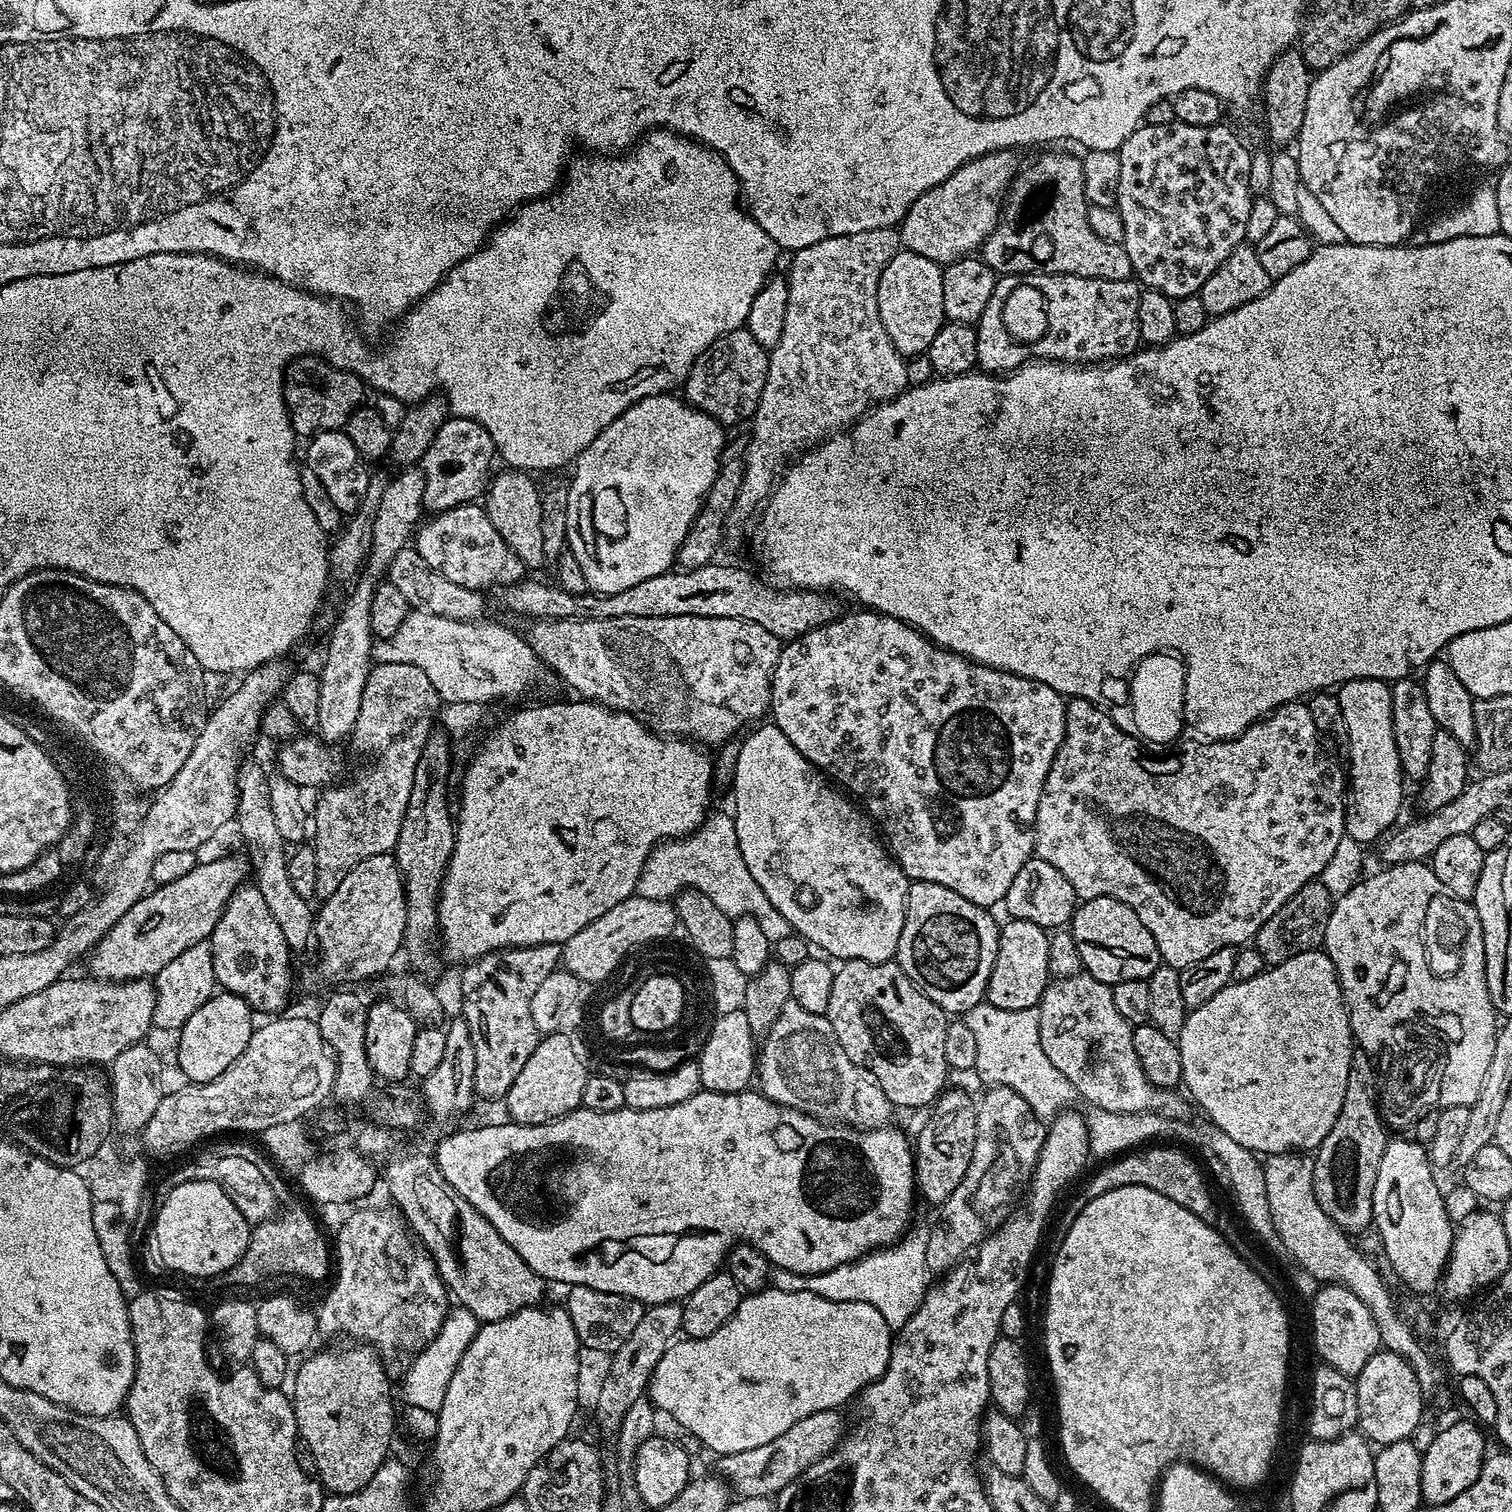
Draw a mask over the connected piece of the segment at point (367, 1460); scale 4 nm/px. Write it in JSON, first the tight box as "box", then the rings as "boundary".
{"box":[290,1342,398,1496],"boundary":[[[352,1342],[349,1348],[328,1348],[325,1352],[313,1351],[307,1358],[309,1360],[301,1359],[299,1361],[300,1369],[295,1369],[294,1379],[291,1381],[292,1392],[290,1391],[290,1399],[292,1402],[292,1409],[294,1410],[294,1418],[296,1419],[296,1431],[299,1439],[308,1443],[308,1452],[312,1455],[312,1460],[316,1463],[315,1475],[318,1477],[321,1485],[331,1495],[341,1496],[342,1494],[354,1494],[358,1490],[362,1490],[362,1486],[366,1486],[366,1482],[370,1482],[370,1478],[374,1478],[374,1474],[378,1474],[378,1470],[383,1466],[385,1460],[389,1459],[390,1452],[388,1447],[392,1444],[392,1431],[398,1428],[398,1408],[392,1405],[392,1386],[393,1381],[389,1379],[384,1364],[380,1361],[374,1347],[369,1346],[364,1342]]]}

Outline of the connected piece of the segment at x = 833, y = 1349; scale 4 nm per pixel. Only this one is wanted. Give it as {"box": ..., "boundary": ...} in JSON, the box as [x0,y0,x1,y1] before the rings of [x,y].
{"box":[646,1286,894,1457],"boundary":[[[771,1286],[762,1292],[753,1292],[741,1299],[738,1310],[726,1322],[726,1326],[718,1326],[714,1334],[701,1340],[677,1339],[668,1347],[666,1354],[662,1354],[662,1362],[654,1370],[652,1380],[648,1383],[646,1395],[655,1404],[661,1413],[669,1412],[686,1431],[692,1436],[697,1436],[710,1451],[716,1452],[717,1457],[738,1454],[742,1450],[754,1450],[754,1446],[766,1446],[766,1442],[774,1442],[778,1434],[786,1434],[794,1422],[802,1422],[802,1418],[810,1418],[810,1414],[818,1414],[822,1410],[843,1409],[843,1404],[848,1399],[859,1397],[867,1384],[873,1384],[886,1370],[892,1353],[894,1329],[870,1306],[870,1302],[834,1302],[830,1298],[822,1298],[818,1294],[809,1292],[787,1292]]]}

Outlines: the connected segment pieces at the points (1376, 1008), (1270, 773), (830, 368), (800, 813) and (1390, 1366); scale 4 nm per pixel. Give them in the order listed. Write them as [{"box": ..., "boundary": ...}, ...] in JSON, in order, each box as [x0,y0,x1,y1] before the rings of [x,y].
[{"box":[1322,862,1498,1109],"boundary":[[[1424,862],[1394,864],[1384,870],[1385,872],[1374,873],[1369,880],[1361,879],[1345,896],[1339,897],[1333,903],[1332,913],[1326,922],[1322,948],[1336,967],[1344,1005],[1348,1008],[1353,1041],[1358,1045],[1359,1051],[1376,1054],[1382,1048],[1380,1028],[1391,1030],[1409,1022],[1424,1021],[1428,1016],[1440,1016],[1440,1012],[1452,1012],[1452,1024],[1444,1024],[1438,1030],[1443,1039],[1444,1036],[1448,1039],[1440,1104],[1446,1108],[1462,1106],[1469,1109],[1474,1102],[1478,1102],[1478,1094],[1482,1090],[1482,1082],[1486,1079],[1490,1058],[1494,1054],[1498,1027],[1498,1013],[1486,986],[1482,922],[1474,910],[1468,912],[1470,934],[1468,944],[1464,947],[1464,968],[1460,968],[1460,972],[1456,972],[1452,980],[1435,980],[1428,976],[1428,968],[1424,968],[1424,956],[1420,953],[1416,931],[1420,916],[1426,915],[1427,904],[1441,899],[1444,892],[1442,882],[1438,882],[1438,874],[1434,874],[1432,867]]]},{"box":[1035,699,1346,968],"boundary":[[[1069,699],[1066,704],[1064,741],[1054,754],[1050,774],[1046,774],[1046,782],[1042,786],[1042,798],[1038,798],[1035,855],[1050,862],[1050,866],[1057,868],[1066,877],[1066,882],[1074,886],[1077,901],[1109,896],[1130,906],[1130,910],[1138,914],[1142,926],[1146,926],[1146,930],[1154,934],[1161,961],[1172,968],[1194,966],[1194,962],[1202,962],[1202,958],[1214,954],[1214,950],[1239,949],[1255,941],[1258,930],[1262,930],[1270,914],[1277,912],[1294,893],[1302,890],[1306,882],[1315,880],[1322,874],[1323,867],[1333,857],[1338,842],[1346,835],[1346,772],[1341,761],[1339,764],[1330,753],[1320,749],[1316,720],[1304,704],[1307,703],[1283,704],[1281,708],[1254,722],[1243,734],[1235,736],[1232,740],[1205,742],[1200,738],[1184,738],[1170,744],[1149,744],[1131,731],[1123,732],[1100,709],[1099,703]]]},{"box":[736,228,910,509],"boundary":[[[883,228],[882,230],[866,230],[862,234],[846,234],[838,238],[826,238],[809,248],[797,248],[791,253],[792,265],[786,271],[788,282],[788,301],[786,302],[786,326],[782,326],[782,338],[778,338],[778,346],[770,349],[768,358],[768,373],[766,386],[762,386],[762,398],[758,398],[756,415],[750,421],[752,437],[747,437],[746,451],[743,458],[744,477],[740,493],[736,498],[737,509],[759,509],[764,501],[772,494],[772,489],[781,475],[782,469],[793,458],[817,447],[821,442],[829,439],[833,434],[843,433],[852,427],[861,416],[867,416],[873,402],[883,402],[893,396],[901,396],[907,392],[910,385],[906,378],[906,360],[900,351],[890,342],[886,330],[882,326],[882,318],[878,314],[878,278],[882,278],[882,270],[901,251],[900,233],[896,228]]]},{"box":[730,722,910,964],"boundary":[[[771,722],[764,723],[753,727],[739,741],[741,744],[740,749],[736,752],[736,765],[732,768],[732,808],[730,807],[730,812],[736,821],[738,850],[742,850],[742,862],[746,862],[746,870],[750,870],[750,878],[754,878],[754,882],[758,882],[758,886],[762,886],[762,894],[766,894],[766,898],[770,898],[770,906],[774,906],[774,910],[778,910],[778,914],[782,914],[782,918],[786,918],[786,922],[790,922],[793,933],[804,937],[809,945],[816,947],[817,944],[822,951],[829,952],[829,954],[824,954],[829,957],[837,956],[837,961],[840,962],[865,960],[875,964],[889,963],[896,955],[898,938],[902,938],[902,922],[906,918],[906,902],[910,883],[908,875],[892,859],[887,847],[882,843],[881,837],[874,831],[869,817],[843,791],[837,790],[829,783],[824,773],[792,745],[790,738],[786,738],[786,734],[782,734],[780,727]]]},{"box":[1354,1350,1426,1446],"boundary":[[[1385,1350],[1376,1352],[1354,1379],[1358,1390],[1358,1428],[1365,1440],[1383,1446],[1415,1437],[1417,1428],[1425,1419],[1426,1397],[1419,1389],[1414,1371],[1402,1357]]]}]

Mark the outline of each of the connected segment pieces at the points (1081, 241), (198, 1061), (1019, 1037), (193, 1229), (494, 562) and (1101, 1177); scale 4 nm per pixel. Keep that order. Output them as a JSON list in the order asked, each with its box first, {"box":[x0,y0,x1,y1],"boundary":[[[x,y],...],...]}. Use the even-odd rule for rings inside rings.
[{"box":[982,150,1134,280],"boundary":[[[1048,150],[1045,156],[1040,156],[1033,162],[1029,168],[1021,167],[1016,173],[1016,178],[1012,182],[1010,189],[1011,199],[1003,205],[1002,215],[996,229],[988,235],[982,249],[982,259],[986,262],[986,266],[990,266],[1000,276],[1019,276],[1027,277],[1029,272],[1037,272],[1038,274],[1046,274],[1047,276],[1081,276],[1082,278],[1102,278],[1103,280],[1130,280],[1133,279],[1134,273],[1130,266],[1130,254],[1126,254],[1123,244],[1111,244],[1102,238],[1098,238],[1098,234],[1094,234],[1094,230],[1090,230],[1090,222],[1088,221],[1089,203],[1086,198],[1086,178],[1082,174],[1082,159],[1079,155],[1071,156],[1068,152],[1052,152],[1056,150]],[[1027,196],[1036,196],[1036,213],[1028,220],[1028,200]]]},{"box":[176,991,254,1083],"boundary":[[[217,991],[178,1030],[180,1041],[176,1044],[176,1060],[180,1063],[180,1072],[185,1081],[208,1083],[218,1078],[220,1074],[239,1058],[254,1029],[254,1013],[248,1003],[238,998],[233,992]]]},{"box":[962,1002,1077,1122],"boundary":[[[982,1002],[963,1013],[962,1019],[966,1026],[970,1026],[970,1030],[974,1030],[974,1038],[978,1045],[978,1062],[975,1069],[981,1076],[982,1084],[1012,1088],[1026,1100],[1030,1110],[1034,1110],[1034,1114],[1040,1120],[1051,1122],[1071,1105],[1068,1104],[1071,1100],[1077,1099],[1077,1095],[1076,1089],[1064,1077],[1062,1070],[1057,1070],[1054,1062],[1050,1062],[1050,1058],[1046,1058],[1046,1050],[1042,1050],[1042,1030],[1038,1026],[1039,1017],[1039,1007],[1026,1010],[998,1010],[998,1006]]]},{"box":[155,1182,248,1278],"boundary":[[[182,1182],[155,1210],[156,1252],[172,1272],[202,1278],[222,1275],[238,1263],[247,1248],[248,1219],[230,1202],[226,1190],[214,1182]]]},{"box":[414,503,526,590],"boundary":[[[479,503],[460,504],[445,512],[437,512],[432,521],[421,523],[414,536],[414,547],[425,560],[426,566],[432,567],[458,586],[485,590],[500,590],[505,585],[518,583],[525,579],[526,569],[521,560],[506,546],[502,534],[494,530],[488,513]]]},{"box":[1065,1142,1216,1225],"boundary":[[[1160,1142],[1155,1146],[1141,1146],[1109,1159],[1100,1166],[1100,1169],[1089,1178],[1088,1185],[1065,1206],[1065,1221],[1070,1222],[1078,1218],[1078,1214],[1082,1214],[1082,1206],[1086,1206],[1086,1202],[1094,1202],[1098,1194],[1106,1194],[1106,1190],[1118,1190],[1118,1186],[1146,1186],[1146,1190],[1158,1190],[1158,1194],[1170,1198],[1170,1202],[1186,1206],[1190,1214],[1198,1214],[1198,1218],[1202,1218],[1207,1224],[1215,1225],[1216,1200],[1208,1189],[1208,1180],[1204,1177],[1203,1170],[1196,1165],[1194,1157],[1187,1156],[1180,1148],[1171,1148],[1164,1143],[1168,1142]]]}]

